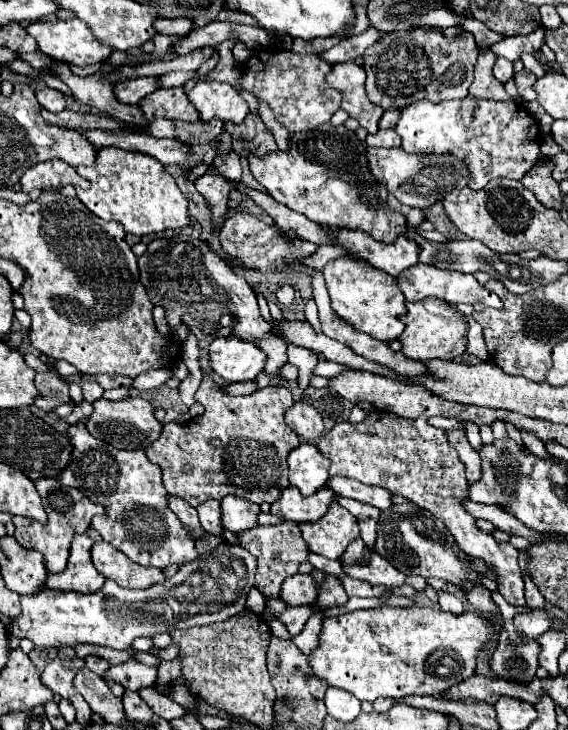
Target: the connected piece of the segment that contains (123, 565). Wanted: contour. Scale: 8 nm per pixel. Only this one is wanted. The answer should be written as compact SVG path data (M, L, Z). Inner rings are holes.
M97 542L91 550L91 558L95 568L105 578L115 580L121 588L149 588L153 584L165 582L163 568L135 564L109 542Z

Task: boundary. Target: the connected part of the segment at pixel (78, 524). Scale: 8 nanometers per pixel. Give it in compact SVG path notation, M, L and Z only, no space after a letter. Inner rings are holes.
M41 478L41 480L35 482L35 486L37 486L41 498L43 498L49 520L47 520L47 524L39 524L39 522L29 520L29 518L13 518L15 538L21 546L27 546L27 548L33 548L33 550L41 552L49 572L63 572L65 566L67 566L73 536L75 534L87 534L87 530L91 528L93 516L105 514L105 508L87 500L79 490L61 486L55 478Z

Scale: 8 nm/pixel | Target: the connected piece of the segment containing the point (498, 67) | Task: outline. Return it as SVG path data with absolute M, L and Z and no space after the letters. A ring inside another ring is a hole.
M497 58L495 66L493 66L493 74L499 82L507 82L513 76L513 64L505 58Z

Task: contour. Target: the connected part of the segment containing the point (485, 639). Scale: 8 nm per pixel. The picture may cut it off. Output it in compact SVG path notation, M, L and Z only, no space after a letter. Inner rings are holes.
M371 608L355 610L335 618L325 618L319 634L319 648L309 656L309 662L317 676L329 682L329 686L343 688L359 700L375 702L377 698L401 698L407 694L431 696L433 690L449 690L451 686L471 678L475 674L477 656L487 652L493 644L493 634L499 634L495 620L487 620L475 612L463 612L459 616L433 608Z

